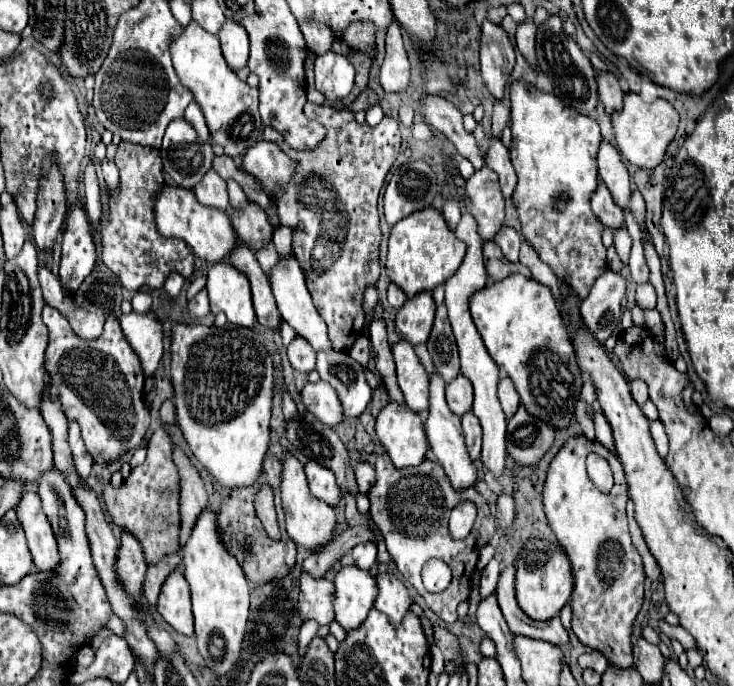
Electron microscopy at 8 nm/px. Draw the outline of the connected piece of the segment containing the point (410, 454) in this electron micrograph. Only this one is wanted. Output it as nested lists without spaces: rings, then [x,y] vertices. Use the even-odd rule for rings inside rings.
[[[390,401],[376,419],[376,433],[396,469],[416,467],[426,459],[428,439],[418,413]]]

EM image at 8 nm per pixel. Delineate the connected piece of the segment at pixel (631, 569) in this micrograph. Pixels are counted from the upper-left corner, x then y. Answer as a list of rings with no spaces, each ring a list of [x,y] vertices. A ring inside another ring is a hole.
[[[572,437],[560,453],[554,457],[546,485],[544,485],[544,509],[550,523],[550,529],[554,531],[558,543],[564,547],[574,573],[574,591],[570,597],[572,607],[572,631],[580,639],[582,645],[598,649],[604,657],[608,657],[610,665],[628,669],[632,667],[632,627],[638,611],[644,603],[644,567],[642,557],[636,551],[636,547],[630,541],[628,521],[626,521],[626,503],[628,503],[628,485],[624,477],[624,469],[620,461],[600,443],[590,443],[586,437]],[[598,453],[604,457],[614,473],[614,485],[610,493],[602,493],[586,475],[586,455]]]

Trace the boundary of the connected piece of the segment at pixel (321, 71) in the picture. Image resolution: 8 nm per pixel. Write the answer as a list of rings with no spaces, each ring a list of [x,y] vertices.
[[[326,53],[314,63],[316,89],[326,95],[328,103],[344,99],[354,87],[354,67],[344,55]]]

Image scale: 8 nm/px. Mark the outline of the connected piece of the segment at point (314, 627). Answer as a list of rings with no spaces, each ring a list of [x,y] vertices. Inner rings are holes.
[[[306,621],[306,623],[302,625],[302,629],[300,629],[300,641],[304,641],[304,649],[300,649],[300,655],[306,653],[306,649],[308,649],[310,641],[314,639],[316,631],[318,631],[318,623],[316,623],[316,621]]]

